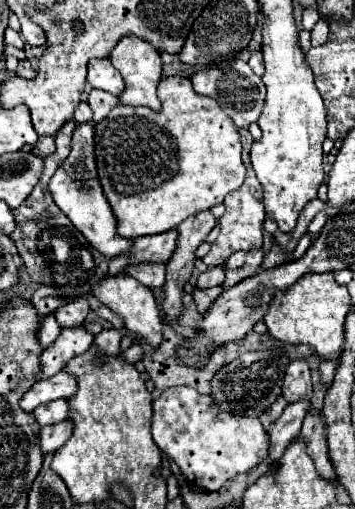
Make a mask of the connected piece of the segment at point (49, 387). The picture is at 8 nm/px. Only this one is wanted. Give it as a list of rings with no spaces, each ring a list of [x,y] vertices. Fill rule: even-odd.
[[[59,371],[57,375],[49,377],[49,379],[39,379],[23,397],[21,397],[21,409],[25,411],[35,411],[35,407],[49,403],[53,399],[59,397],[73,397],[73,393],[77,391],[77,379],[75,375],[71,377],[71,373],[67,371]]]

